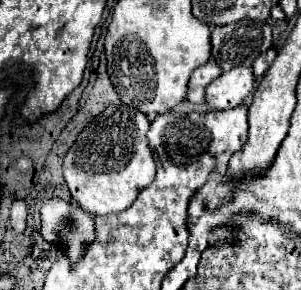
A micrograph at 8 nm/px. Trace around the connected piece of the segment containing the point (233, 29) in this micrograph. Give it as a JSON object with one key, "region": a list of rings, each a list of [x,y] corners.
{"region":[[[255,20],[215,26],[211,32],[211,46],[211,56],[223,70],[251,66],[271,48],[271,26]]]}

